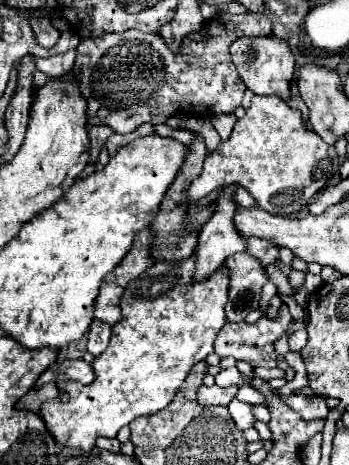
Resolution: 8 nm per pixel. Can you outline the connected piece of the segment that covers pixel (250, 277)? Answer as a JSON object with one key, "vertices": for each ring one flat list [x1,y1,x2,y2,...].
{"vertices":[[240,252,224,262,222,268,228,268,228,304,226,320,242,322,246,314,258,308,260,290,266,282,264,266,250,254]]}

